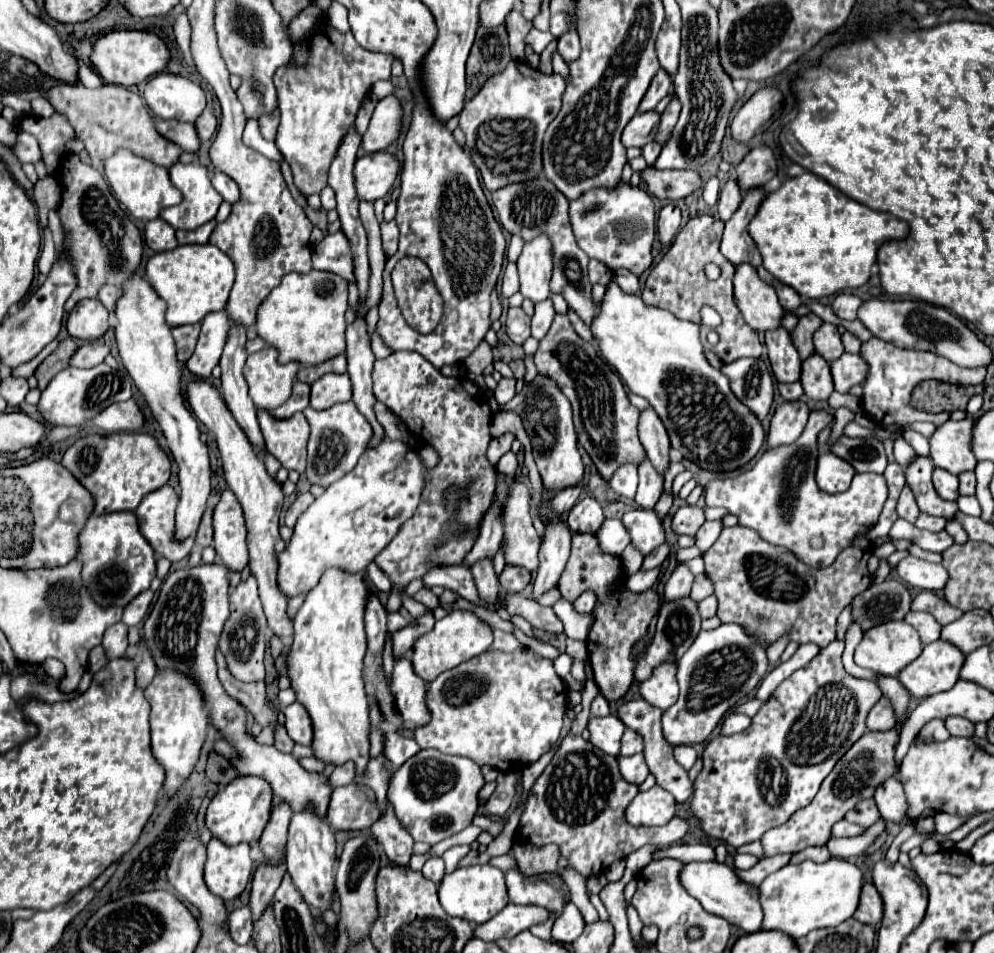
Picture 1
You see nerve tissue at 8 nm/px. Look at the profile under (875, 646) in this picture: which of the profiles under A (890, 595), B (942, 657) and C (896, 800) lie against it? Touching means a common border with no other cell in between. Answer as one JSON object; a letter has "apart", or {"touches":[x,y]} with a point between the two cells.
{"A":{"touches":[883,622]},"B":{"touches":[911,661]},"C":"apart"}

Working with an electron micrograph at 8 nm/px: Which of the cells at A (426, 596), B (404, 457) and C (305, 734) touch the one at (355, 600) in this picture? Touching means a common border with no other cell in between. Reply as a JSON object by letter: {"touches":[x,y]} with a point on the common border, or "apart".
{"A":"apart","B":{"touches":[333,568]},"C":{"touches":[309,717]}}

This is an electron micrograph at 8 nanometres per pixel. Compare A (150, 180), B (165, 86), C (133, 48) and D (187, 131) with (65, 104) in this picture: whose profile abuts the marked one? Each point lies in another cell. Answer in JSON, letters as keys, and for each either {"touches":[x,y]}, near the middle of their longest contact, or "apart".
{"A":{"touches":[138,156]},"B":{"touches":[146,104]},"C":{"touches":[117,84]},"D":{"touches":[165,137]}}

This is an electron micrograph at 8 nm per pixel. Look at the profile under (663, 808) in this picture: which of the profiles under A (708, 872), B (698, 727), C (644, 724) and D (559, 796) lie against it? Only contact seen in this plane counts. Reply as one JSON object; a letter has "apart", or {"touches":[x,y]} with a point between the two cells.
{"A":"apart","B":"apart","C":{"touches":[668,792]},"D":{"touches":[628,821]}}

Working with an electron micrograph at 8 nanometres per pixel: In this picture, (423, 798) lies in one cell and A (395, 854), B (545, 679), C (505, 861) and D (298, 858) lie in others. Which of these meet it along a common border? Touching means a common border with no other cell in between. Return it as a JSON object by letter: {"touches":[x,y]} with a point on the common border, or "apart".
{"A":{"touches":[400,821]},"B":{"touches":[453,754]},"C":"apart","D":"apart"}

